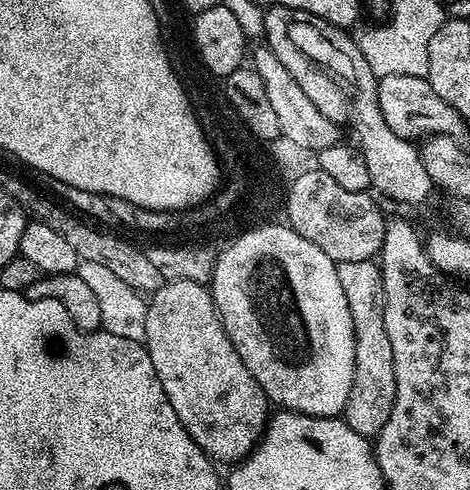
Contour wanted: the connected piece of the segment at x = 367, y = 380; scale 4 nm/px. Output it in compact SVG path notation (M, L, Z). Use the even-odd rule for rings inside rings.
M375 259L342 262L336 269L342 294L346 294L346 306L350 306L350 322L354 322L354 382L350 386L350 398L346 398L342 419L354 434L374 438L390 419L396 397L394 350L386 335L382 274Z

